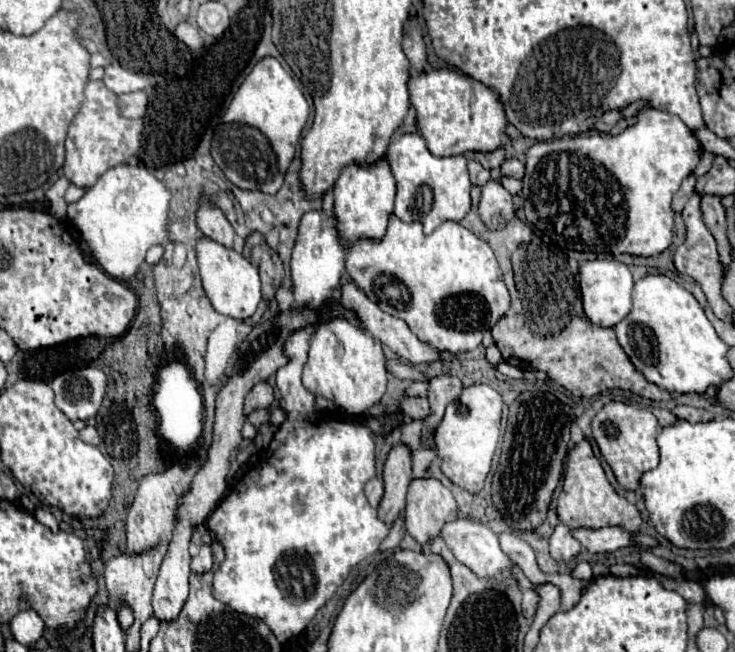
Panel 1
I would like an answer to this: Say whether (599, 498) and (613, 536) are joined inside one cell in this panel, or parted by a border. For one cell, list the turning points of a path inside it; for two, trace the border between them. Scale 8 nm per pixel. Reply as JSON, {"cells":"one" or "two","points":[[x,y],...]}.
{"cells":"two","points":[[571,530],[581,528],[601,529],[602,527],[607,526],[620,526],[626,529],[626,531],[638,533]]}

